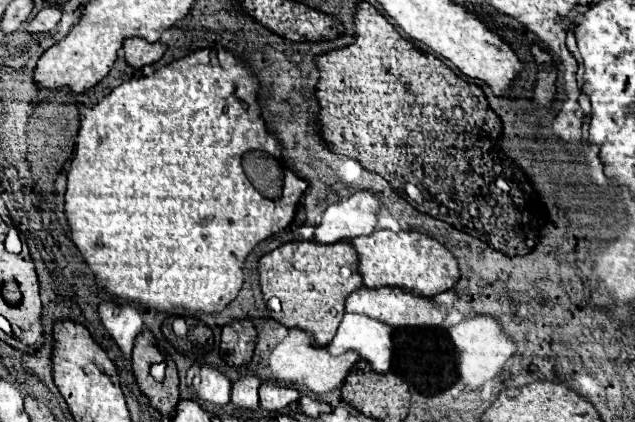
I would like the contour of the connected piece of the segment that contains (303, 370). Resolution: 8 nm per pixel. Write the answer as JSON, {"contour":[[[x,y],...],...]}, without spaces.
{"contour":[[[292,328],[288,336],[272,350],[270,372],[278,384],[306,388],[312,394],[326,394],[344,382],[348,370],[354,366],[356,360],[358,360],[356,352],[346,352],[342,356],[330,356],[324,348],[316,348],[302,330]]]}

